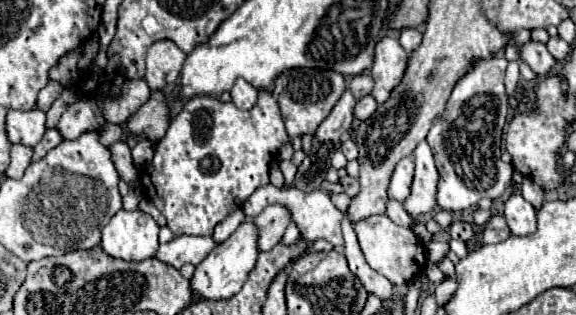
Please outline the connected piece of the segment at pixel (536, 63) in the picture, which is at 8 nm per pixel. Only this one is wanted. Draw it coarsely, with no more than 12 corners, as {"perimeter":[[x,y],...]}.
{"perimeter":[[543,42],[519,46],[519,56],[539,76],[547,76],[555,58]]}

